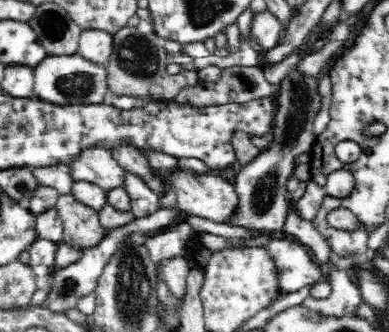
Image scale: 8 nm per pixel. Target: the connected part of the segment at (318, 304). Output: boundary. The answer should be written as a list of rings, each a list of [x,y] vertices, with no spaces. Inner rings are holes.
[[[330,255],[325,263],[327,262],[330,265],[328,268],[330,271],[330,295],[326,299],[308,296],[301,305],[326,316],[354,315],[354,307],[363,301],[359,287],[354,282],[350,271],[336,267],[337,258],[335,256]]]

